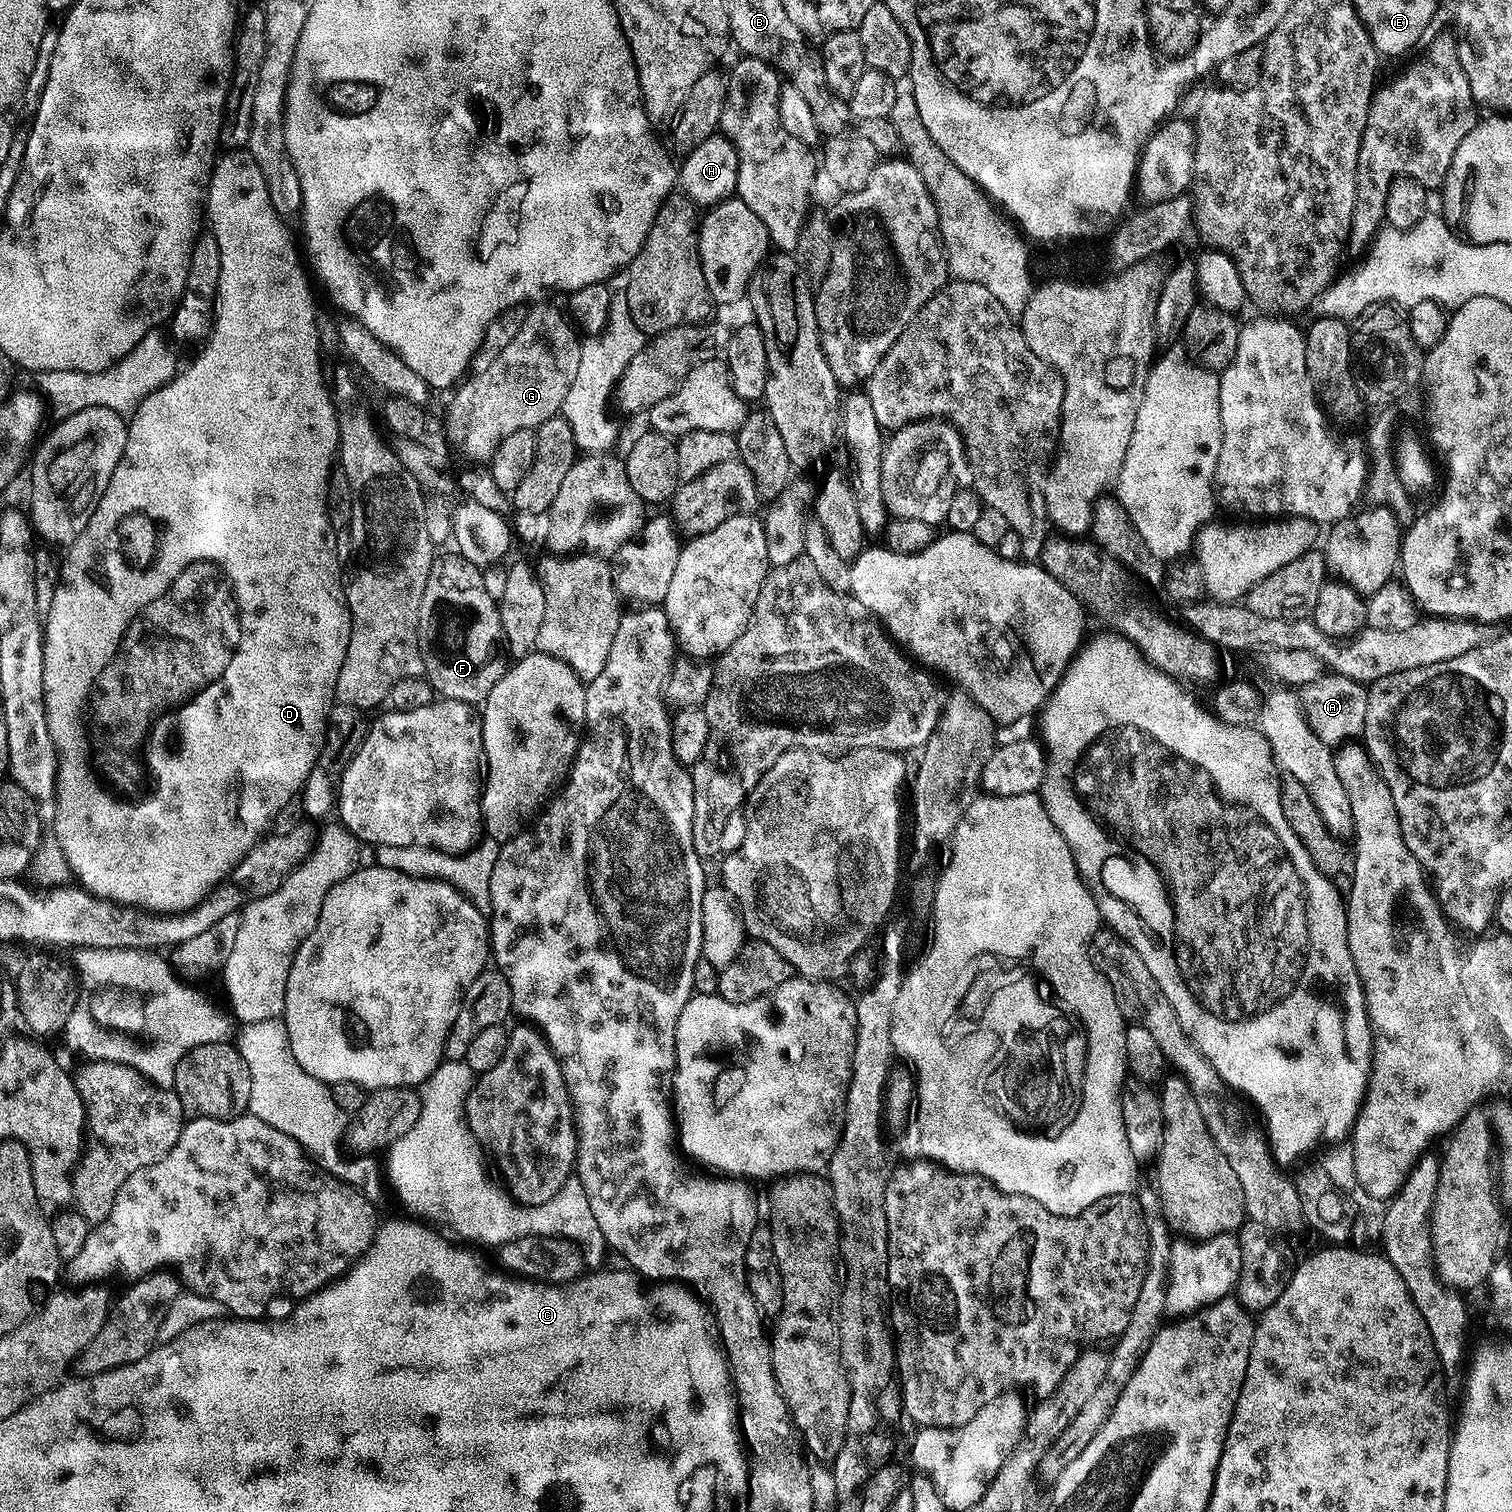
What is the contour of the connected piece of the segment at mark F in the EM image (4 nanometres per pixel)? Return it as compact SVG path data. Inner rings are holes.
M455 551L437 555L418 606L418 650L433 693L446 700L483 705L506 671L500 657L503 638L500 605L486 594L484 572Z

